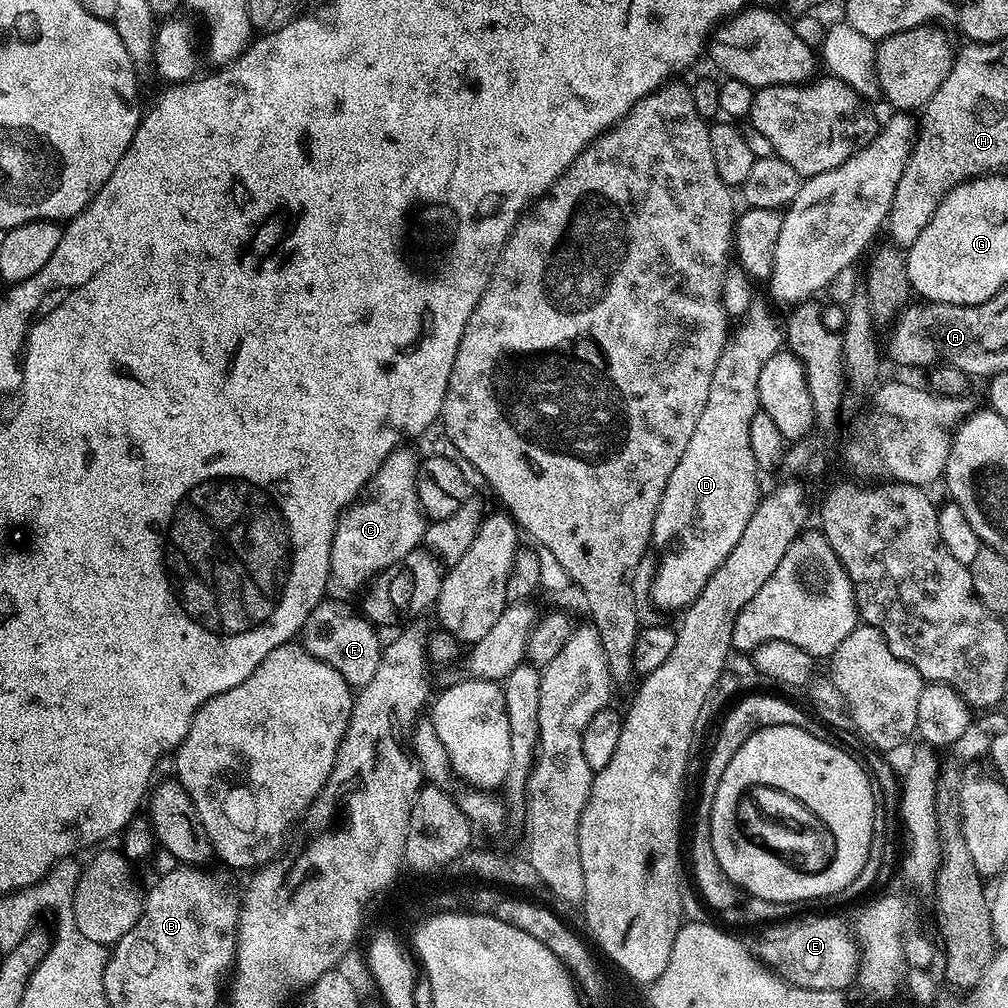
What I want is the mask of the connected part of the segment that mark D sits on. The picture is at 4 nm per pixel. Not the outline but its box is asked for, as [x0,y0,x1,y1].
[651,320,786,612]

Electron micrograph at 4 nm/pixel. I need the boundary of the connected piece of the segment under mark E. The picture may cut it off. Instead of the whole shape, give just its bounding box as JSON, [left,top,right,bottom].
[759,916,858,992]

